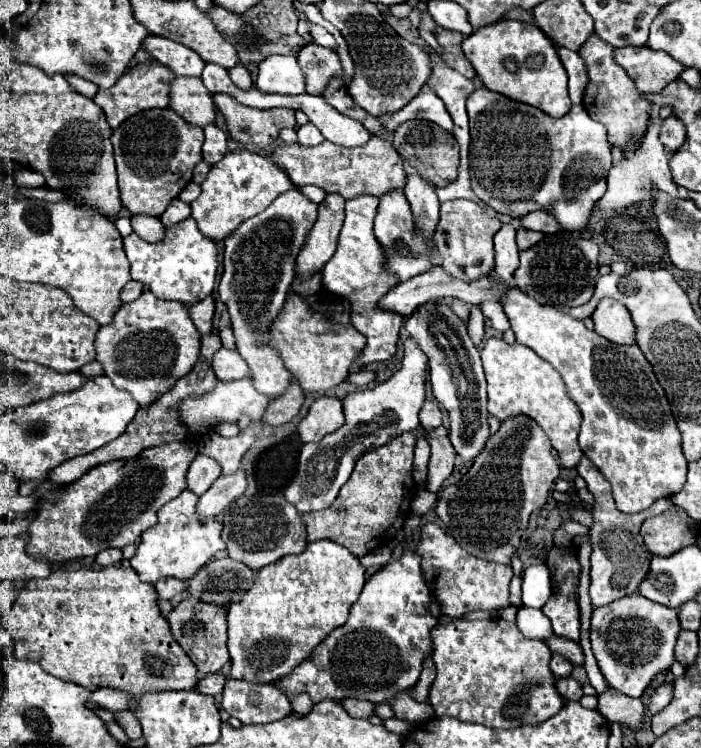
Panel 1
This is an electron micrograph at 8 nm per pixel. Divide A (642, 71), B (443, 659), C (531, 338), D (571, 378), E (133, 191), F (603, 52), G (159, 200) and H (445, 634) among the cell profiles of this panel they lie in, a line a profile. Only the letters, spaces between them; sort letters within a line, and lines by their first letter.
A
B H
C D
E G
F

